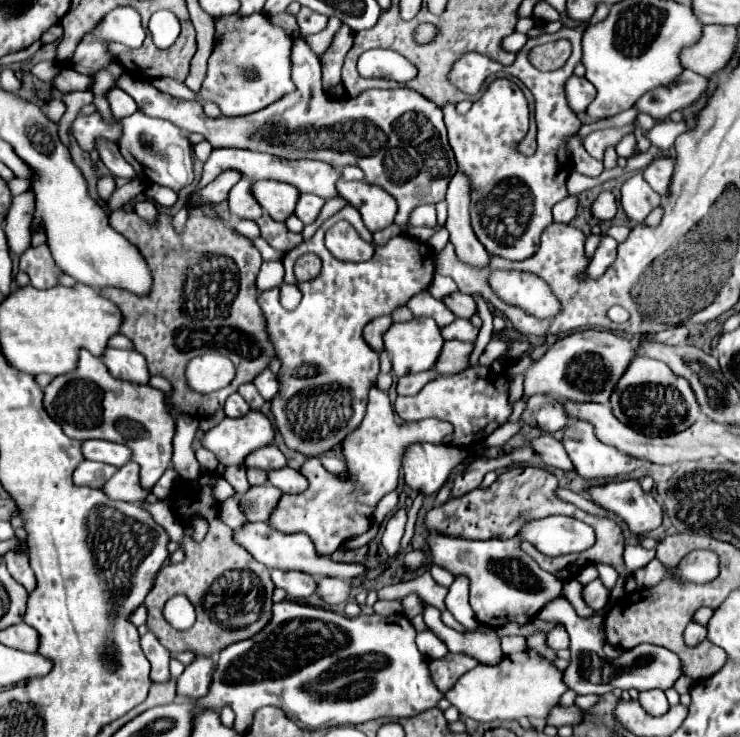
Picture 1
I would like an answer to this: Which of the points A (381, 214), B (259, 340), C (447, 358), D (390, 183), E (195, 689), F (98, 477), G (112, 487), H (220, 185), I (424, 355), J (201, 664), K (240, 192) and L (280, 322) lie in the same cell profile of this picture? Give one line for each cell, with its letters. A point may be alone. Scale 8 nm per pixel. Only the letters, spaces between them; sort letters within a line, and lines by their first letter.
A
B
C
D
E J
F
G
H
I
K
L

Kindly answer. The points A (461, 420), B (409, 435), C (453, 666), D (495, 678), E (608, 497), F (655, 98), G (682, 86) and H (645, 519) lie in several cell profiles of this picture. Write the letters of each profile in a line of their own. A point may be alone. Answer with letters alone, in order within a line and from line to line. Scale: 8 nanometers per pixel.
A
B
C
D
E H
F G

